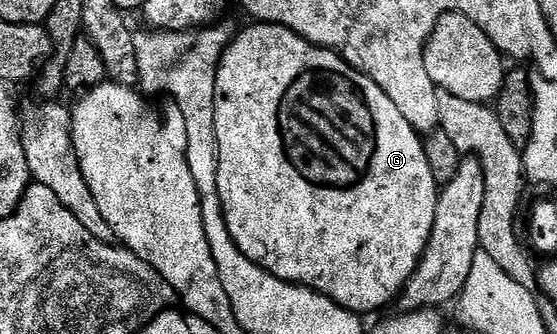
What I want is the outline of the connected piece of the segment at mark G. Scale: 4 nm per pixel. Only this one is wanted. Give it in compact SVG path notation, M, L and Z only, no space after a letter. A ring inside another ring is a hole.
M252 23L249 29L229 40L214 83L214 131L218 139L218 195L226 219L226 227L238 243L238 251L246 255L255 265L262 266L267 273L290 285L303 285L313 289L323 297L331 299L335 305L349 309L351 313L365 315L376 313L383 305L397 300L404 292L404 286L420 265L422 255L430 243L434 231L434 211L440 198L434 174L430 172L430 163L426 163L426 151L421 134L410 123L406 123L402 111L394 107L394 99L378 87L364 73L359 73L353 65L344 62L344 58L333 49L324 49L299 37L281 25Z

